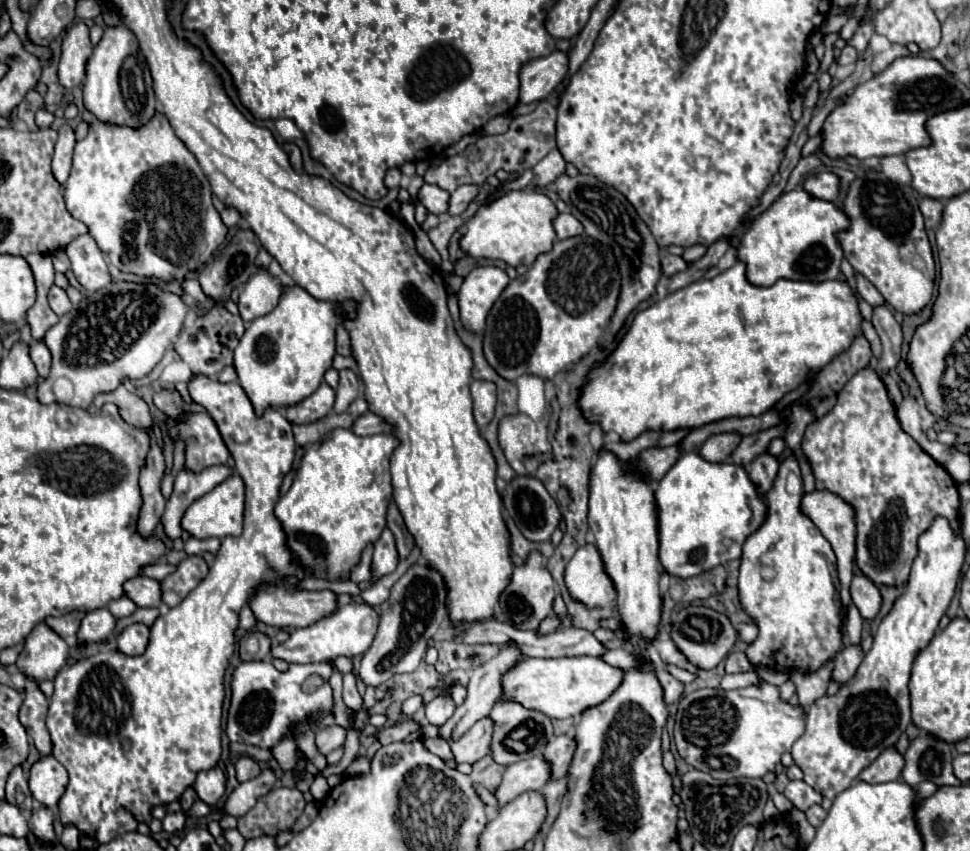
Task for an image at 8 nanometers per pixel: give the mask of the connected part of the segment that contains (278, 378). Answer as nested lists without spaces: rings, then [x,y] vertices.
[[[285,285],[277,307],[271,313],[253,319],[235,349],[239,383],[249,395],[255,411],[261,413],[267,407],[289,407],[309,397],[321,385],[325,371],[333,363],[337,327],[345,319],[353,319],[355,313],[355,301],[319,301],[297,285]]]

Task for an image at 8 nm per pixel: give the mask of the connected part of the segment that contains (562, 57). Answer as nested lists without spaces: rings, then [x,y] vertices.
[[[553,51],[549,57],[539,57],[521,67],[519,73],[519,101],[533,103],[543,101],[563,81],[569,69],[567,53]]]

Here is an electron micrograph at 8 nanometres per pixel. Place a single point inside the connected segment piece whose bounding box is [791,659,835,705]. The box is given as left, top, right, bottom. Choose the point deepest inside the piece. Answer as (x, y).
(810, 686)

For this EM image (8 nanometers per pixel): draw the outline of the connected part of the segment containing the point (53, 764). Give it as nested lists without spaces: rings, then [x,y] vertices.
[[[41,757],[33,767],[29,775],[29,787],[37,801],[41,801],[45,807],[55,809],[59,799],[65,793],[67,787],[67,769],[55,759],[55,757]]]

